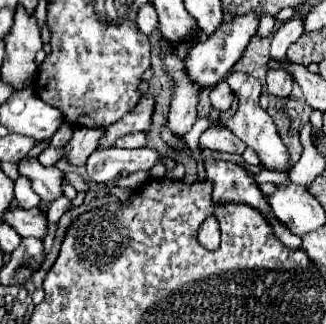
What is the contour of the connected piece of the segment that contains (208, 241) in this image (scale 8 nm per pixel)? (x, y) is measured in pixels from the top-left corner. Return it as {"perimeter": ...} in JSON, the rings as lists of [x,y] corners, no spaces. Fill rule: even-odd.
{"perimeter":[[[208,218],[204,222],[204,226],[200,228],[200,234],[198,234],[198,240],[200,244],[204,244],[206,250],[216,250],[218,248],[218,240],[220,240],[220,230],[216,230],[216,220],[214,218]]]}

